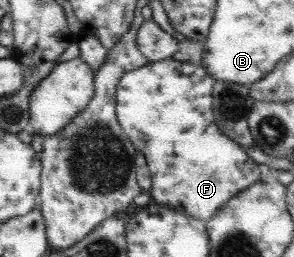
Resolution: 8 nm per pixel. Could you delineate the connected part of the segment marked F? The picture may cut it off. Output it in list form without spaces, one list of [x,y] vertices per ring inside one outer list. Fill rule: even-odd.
[[[173,57],[148,62],[144,67],[124,73],[118,82],[115,95],[117,121],[139,155],[147,162],[152,202],[196,217],[205,223],[214,217],[226,202],[231,201],[232,197],[254,185],[264,171],[244,152],[240,144],[218,130],[213,116],[215,82],[202,65]]]

